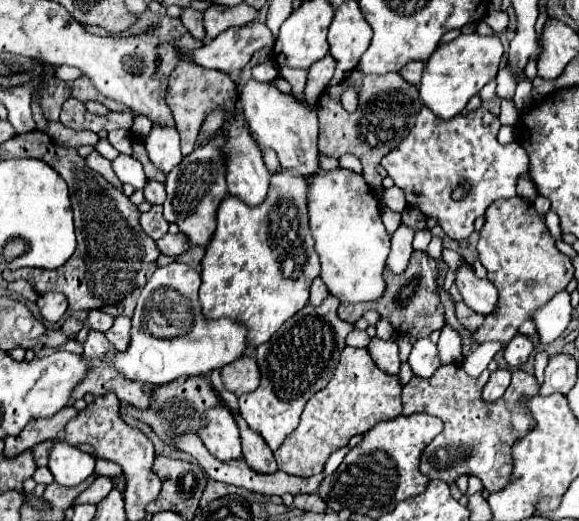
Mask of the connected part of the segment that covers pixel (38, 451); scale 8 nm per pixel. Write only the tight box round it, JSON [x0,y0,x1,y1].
[34,441,54,467]

